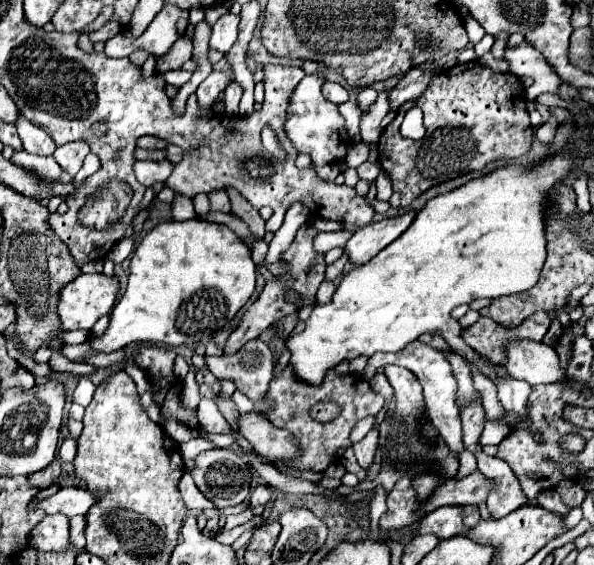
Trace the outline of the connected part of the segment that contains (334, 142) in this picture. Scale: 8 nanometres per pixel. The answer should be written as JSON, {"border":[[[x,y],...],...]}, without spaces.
{"border":[[[319,71],[305,75],[301,79],[301,83],[293,91],[291,105],[287,109],[287,123],[285,123],[285,131],[293,141],[293,145],[297,147],[297,151],[311,155],[317,167],[341,163],[347,157],[351,147],[351,139],[345,131],[345,121],[341,121],[341,115],[337,113],[337,105],[327,101],[321,93],[321,87],[325,81],[327,79]]]}

